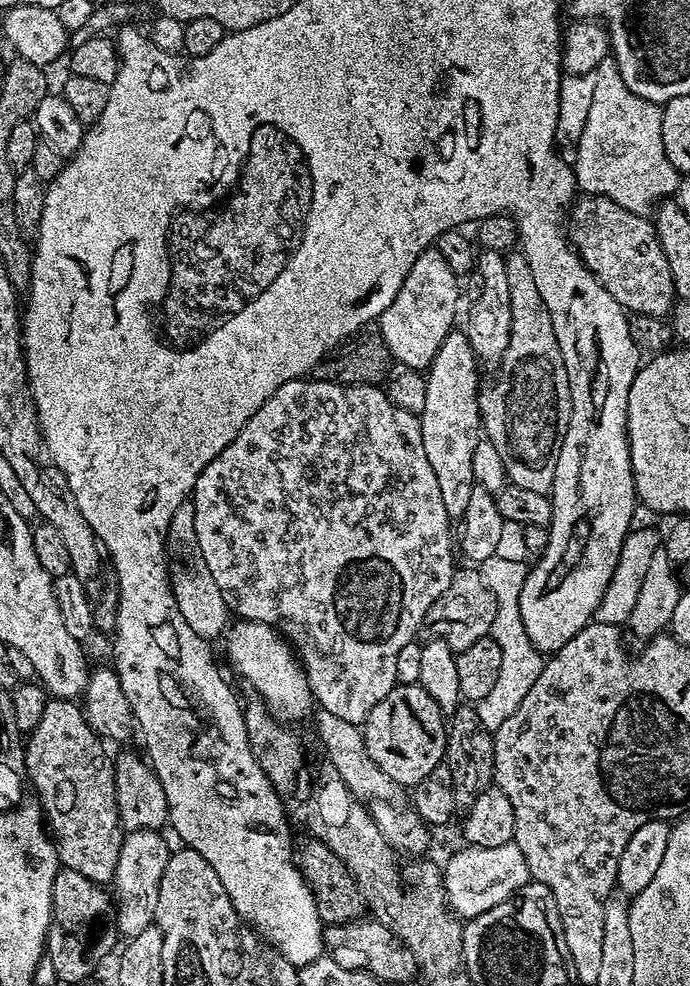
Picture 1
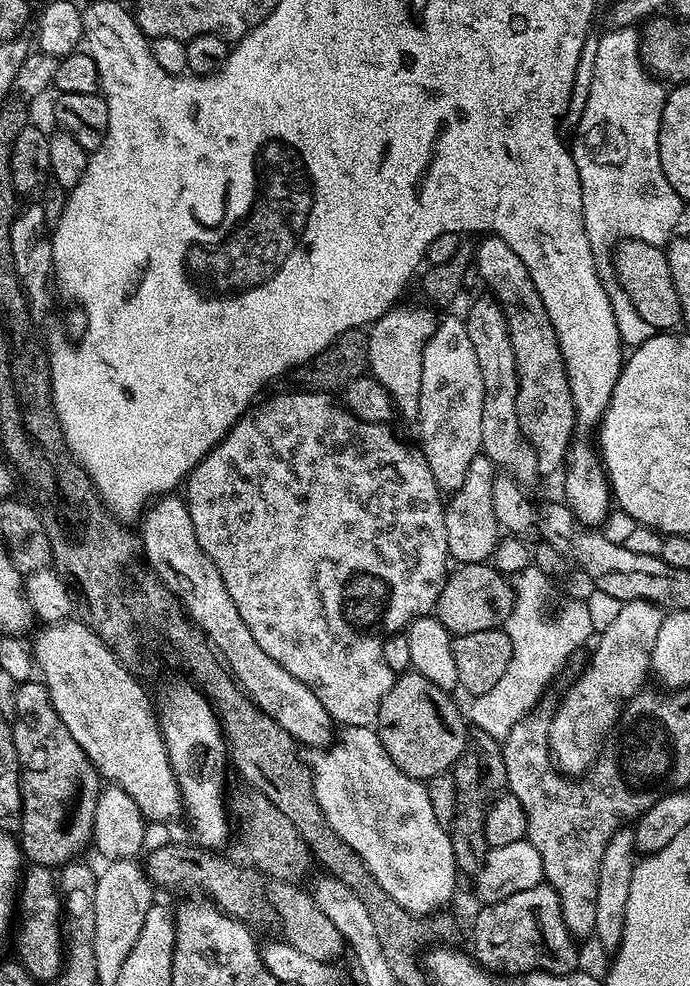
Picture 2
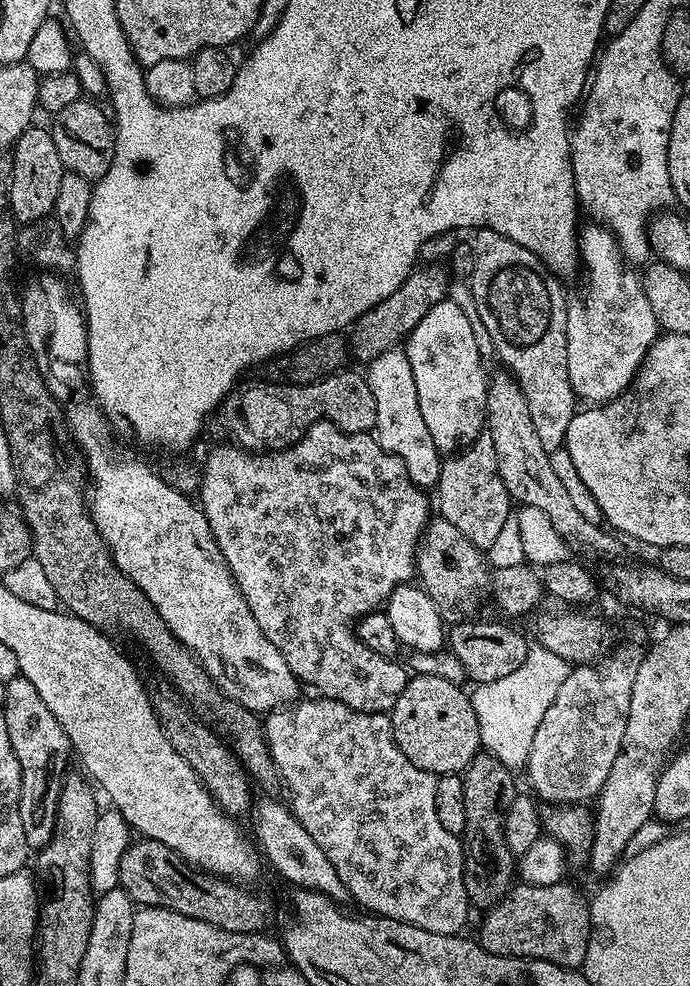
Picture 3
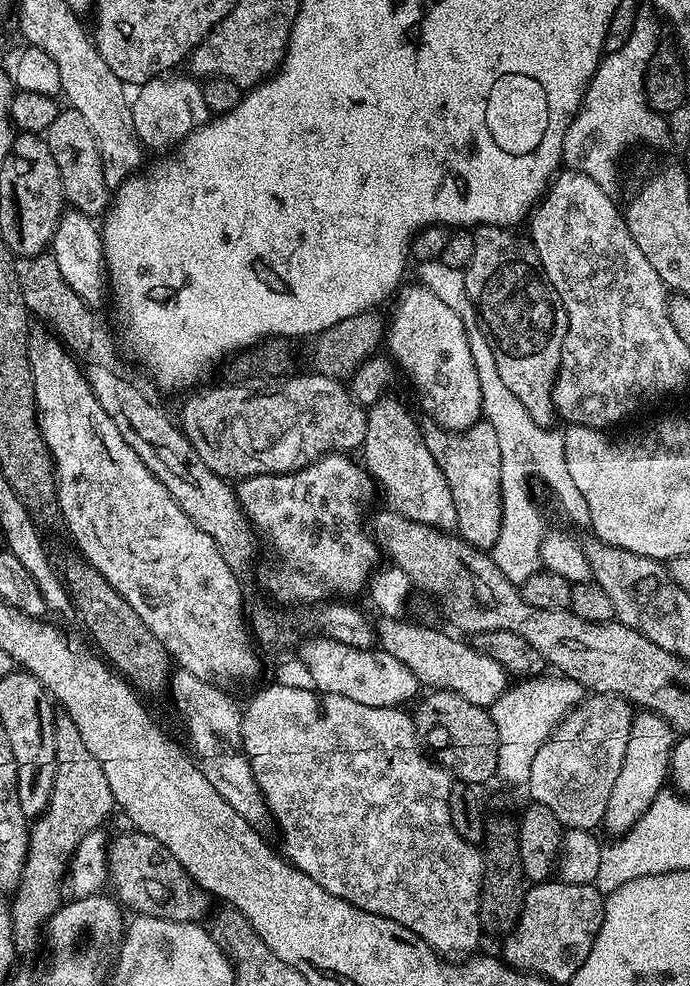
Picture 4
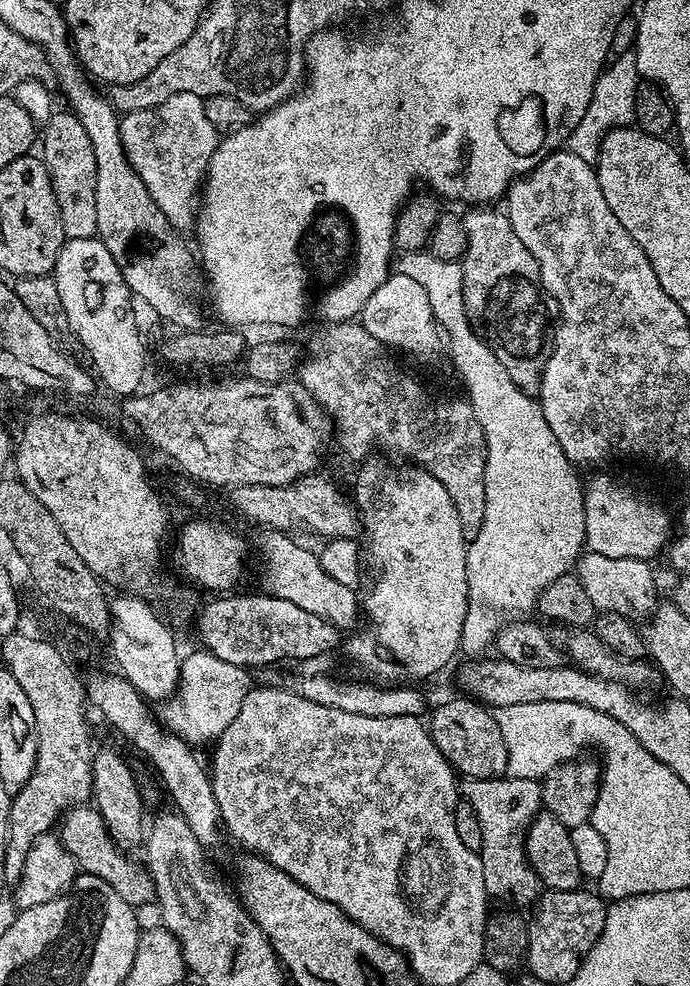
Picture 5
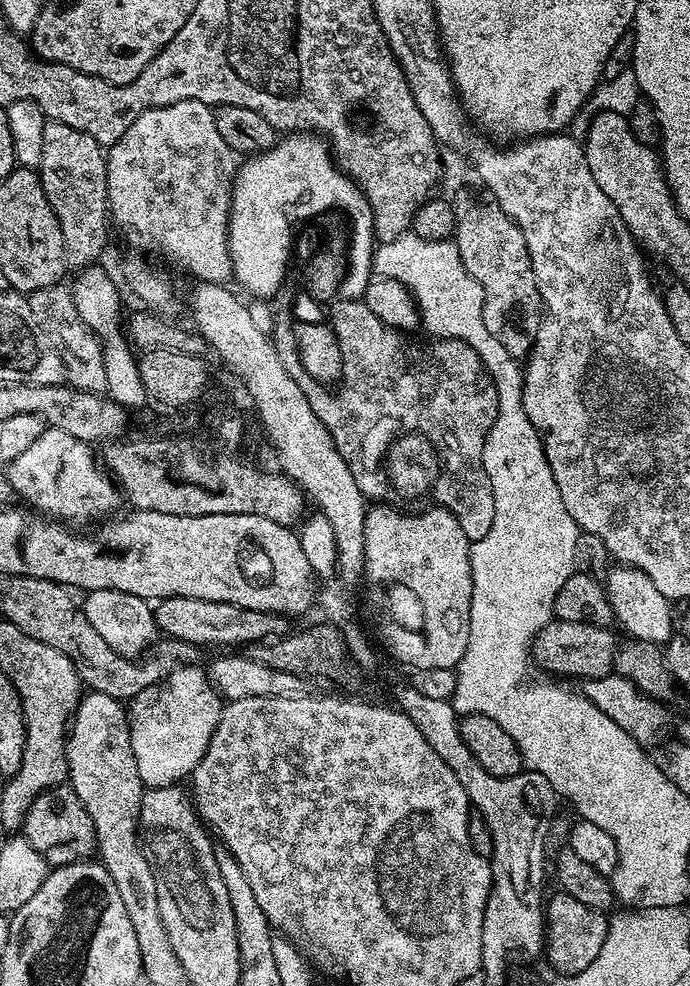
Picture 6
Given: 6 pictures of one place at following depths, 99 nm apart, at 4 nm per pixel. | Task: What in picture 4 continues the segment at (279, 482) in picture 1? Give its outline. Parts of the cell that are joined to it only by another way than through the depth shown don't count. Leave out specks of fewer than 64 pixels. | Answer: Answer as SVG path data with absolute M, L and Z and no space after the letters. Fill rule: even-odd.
M331 451L324 456L320 456L312 464L308 464L304 468L299 468L297 472L287 472L286 474L262 474L261 476L248 476L244 480L239 481L235 485L237 500L240 503L241 509L244 511L247 520L252 528L276 551L277 560L261 574L260 580L264 583L264 588L273 596L273 601L281 600L284 604L304 604L307 600L316 600L312 602L320 602L331 592L337 592L337 597L352 598L355 592L363 593L367 589L368 582L372 578L372 573L376 571L382 560L382 553L373 537L366 531L366 516L364 520L364 507L372 500L372 488L374 489L374 481L368 475L368 469L364 467L359 459L351 460L351 455L341 451ZM322 635L310 639L314 640L306 641L298 656L309 667L317 693L342 694L342 698L354 698L354 702L362 702L362 706L375 708L399 708L407 705L407 700L417 699L416 691L422 688L420 679L410 666L402 666L398 658L371 648L351 648Z

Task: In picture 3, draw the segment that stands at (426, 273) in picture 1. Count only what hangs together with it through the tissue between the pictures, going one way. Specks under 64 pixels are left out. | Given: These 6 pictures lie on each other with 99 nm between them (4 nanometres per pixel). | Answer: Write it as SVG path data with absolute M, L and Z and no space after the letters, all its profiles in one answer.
M395 346L379 354L366 364L366 377L376 407L377 422L374 429L376 441L380 443L382 450L399 458L402 466L406 466L406 474L410 474L410 478L419 488L435 489L440 477L442 453L430 438L429 427L422 418L414 371L411 370L405 349Z

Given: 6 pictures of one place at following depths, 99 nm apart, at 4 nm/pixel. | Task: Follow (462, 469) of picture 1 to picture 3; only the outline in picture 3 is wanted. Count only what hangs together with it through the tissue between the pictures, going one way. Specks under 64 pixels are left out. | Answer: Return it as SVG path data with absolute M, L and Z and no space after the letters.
M447 298L432 308L432 316L426 314L407 335L404 344L412 344L412 352L406 352L414 371L414 382L418 389L418 402L422 418L429 427L430 438L442 454L454 454L472 444L482 434L488 409L488 372L482 364L482 352L477 342L473 317L466 314L457 303Z

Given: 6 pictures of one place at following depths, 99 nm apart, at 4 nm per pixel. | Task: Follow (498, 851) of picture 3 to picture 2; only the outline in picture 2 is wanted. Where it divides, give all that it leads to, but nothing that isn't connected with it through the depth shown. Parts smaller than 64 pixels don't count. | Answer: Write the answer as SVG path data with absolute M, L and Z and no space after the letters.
M479 730L473 731L468 738L464 753L456 759L450 769L458 790L458 810L450 825L454 862L461 873L475 874L484 865L488 856L488 843L484 833L484 819L488 808L507 789L506 762L501 741Z

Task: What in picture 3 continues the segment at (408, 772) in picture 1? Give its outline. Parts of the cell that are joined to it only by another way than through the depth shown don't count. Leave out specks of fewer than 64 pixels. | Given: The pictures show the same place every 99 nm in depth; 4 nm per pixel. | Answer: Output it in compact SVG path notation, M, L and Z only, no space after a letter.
M416 674L408 679L390 710L394 738L402 754L437 777L463 773L481 751L472 697L460 687L454 680Z

